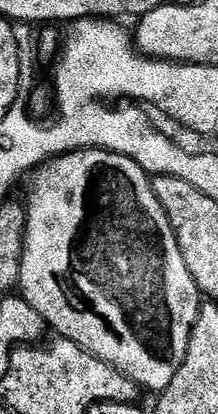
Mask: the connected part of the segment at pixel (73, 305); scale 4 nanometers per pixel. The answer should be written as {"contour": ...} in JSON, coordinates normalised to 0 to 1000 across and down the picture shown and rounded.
{"contour":[[[381,357],[197,391],[133,423],[128,435],[138,452],[119,459],[119,478],[110,476],[119,558],[101,580],[101,635],[83,669],[96,717],[115,720],[128,734],[147,734],[165,754],[183,754],[216,790],[243,804],[252,797],[271,819],[339,826],[468,874],[514,879],[592,908],[656,944],[734,947],[771,937],[771,928],[789,928],[789,908],[807,908],[807,899],[826,899],[826,879],[844,879],[862,821],[908,771],[917,713],[908,688],[881,676],[881,657],[862,657],[862,638],[844,638],[844,618],[826,618],[826,589],[789,560],[789,541],[771,541],[771,522],[752,502],[734,502],[734,483],[716,483],[693,423],[674,420],[661,406],[642,406],[624,386],[564,372],[463,357]]]}

